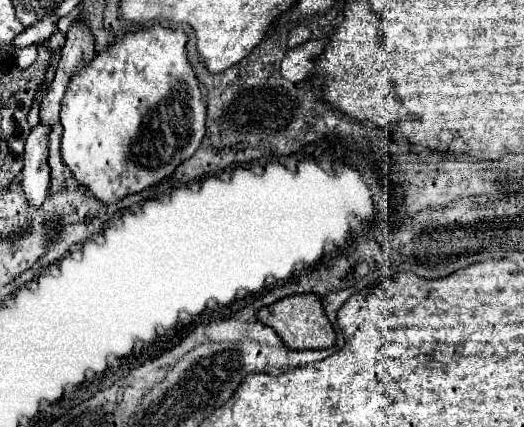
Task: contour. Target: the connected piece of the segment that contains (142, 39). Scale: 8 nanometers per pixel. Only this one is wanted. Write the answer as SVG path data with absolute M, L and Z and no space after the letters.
M151 26L127 32L121 42L113 42L95 54L95 58L69 80L59 112L63 126L61 154L77 182L87 186L97 200L111 204L157 186L199 148L205 136L207 106L199 90L197 74L189 64L185 44L187 34L183 30Z

